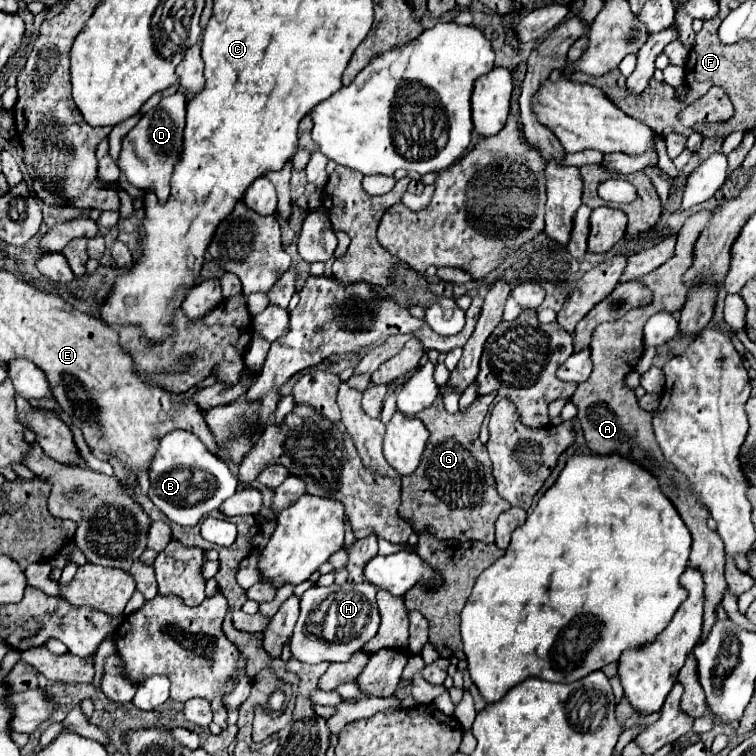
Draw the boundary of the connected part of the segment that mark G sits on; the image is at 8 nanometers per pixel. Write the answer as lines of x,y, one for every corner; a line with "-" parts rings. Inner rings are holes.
494,394
478,396
468,406
466,412
450,414
444,410
442,398
436,398
430,408
424,408
422,412
412,414
418,420
422,420
422,424
430,432
430,438
426,444
426,454
422,456
420,470
416,472
416,476
402,478
402,504
398,508
398,516
402,520
406,520
416,534
428,532
440,540
456,538
460,542
466,542
466,540
480,540
484,544
494,542
494,522
502,512
506,512
510,508
510,504
498,496
498,492
494,488
494,476
492,476
488,452
486,452
484,444
478,440
482,420
486,418
486,412
488,412
488,406
492,404
492,400
494,400

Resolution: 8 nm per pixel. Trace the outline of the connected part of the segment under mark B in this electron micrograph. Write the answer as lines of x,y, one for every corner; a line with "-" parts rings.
186,430
168,432
150,462
150,490
148,498
176,524
180,526
196,526
200,518
208,512
216,510
226,498
236,492
238,480
230,474
228,466
206,452
206,446

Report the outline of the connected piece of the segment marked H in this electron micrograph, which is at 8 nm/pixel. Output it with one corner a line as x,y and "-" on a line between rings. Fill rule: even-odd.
368,582
312,586
310,590
306,590
300,600
300,618
290,640
294,658
306,664
346,662
378,632
380,614
376,608
376,590
378,588

